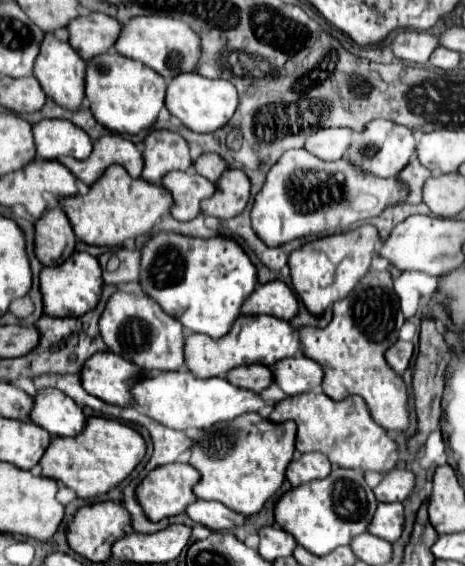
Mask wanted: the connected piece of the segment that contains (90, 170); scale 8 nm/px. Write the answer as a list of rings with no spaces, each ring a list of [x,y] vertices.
[[[120,134],[100,136],[94,142],[94,150],[86,160],[74,160],[72,156],[60,156],[58,162],[62,162],[78,180],[82,180],[88,186],[96,182],[100,174],[112,164],[124,166],[126,172],[134,178],[140,178],[140,172],[144,168],[144,160],[138,148],[130,140],[122,138]]]

